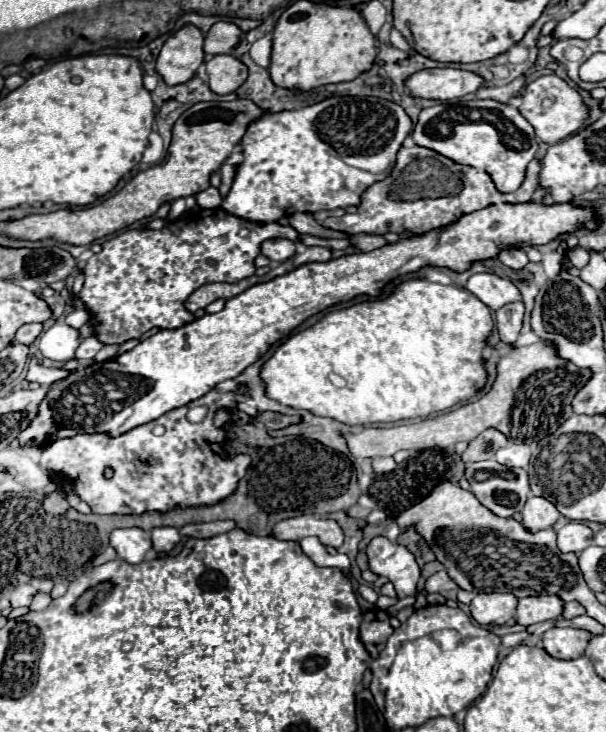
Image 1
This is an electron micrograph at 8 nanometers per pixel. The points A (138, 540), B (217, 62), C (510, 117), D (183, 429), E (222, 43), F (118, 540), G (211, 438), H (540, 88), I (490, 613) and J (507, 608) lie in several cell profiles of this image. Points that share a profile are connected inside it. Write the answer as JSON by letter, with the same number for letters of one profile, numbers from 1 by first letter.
{"A":1,"B":2,"C":3,"D":4,"E":5,"F":1,"G":4,"H":6,"I":7,"J":7}

